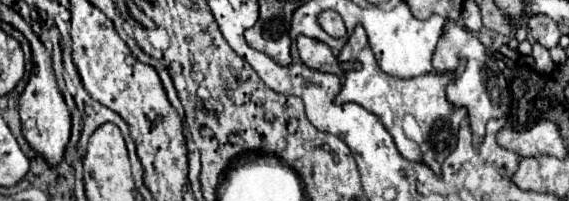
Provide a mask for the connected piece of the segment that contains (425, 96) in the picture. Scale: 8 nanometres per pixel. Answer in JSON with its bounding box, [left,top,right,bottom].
[335,25,467,175]

